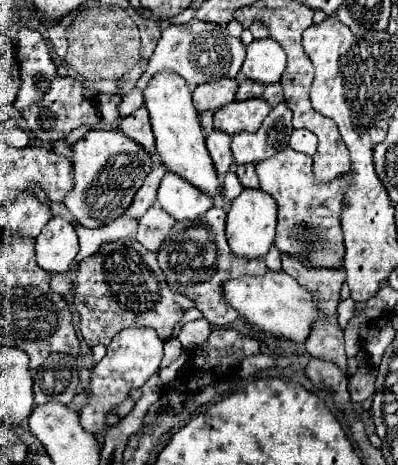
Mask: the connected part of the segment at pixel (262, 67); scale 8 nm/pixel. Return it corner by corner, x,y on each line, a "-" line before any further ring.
273,38
253,40
247,46
247,56
241,68
241,74
245,78
263,84
273,84
279,82
283,70
285,70
285,52

